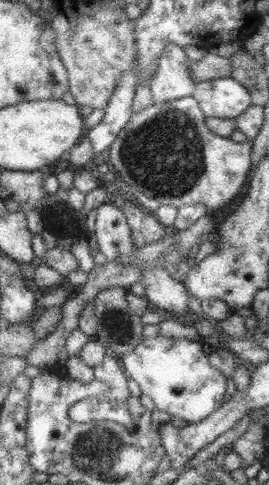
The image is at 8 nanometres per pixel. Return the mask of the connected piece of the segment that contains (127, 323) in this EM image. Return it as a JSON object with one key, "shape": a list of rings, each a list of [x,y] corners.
{"shape":[[[110,286],[100,290],[93,299],[97,320],[97,332],[93,337],[105,345],[111,356],[117,358],[131,352],[139,344],[144,326],[140,316],[131,312],[126,291],[126,287]]]}

